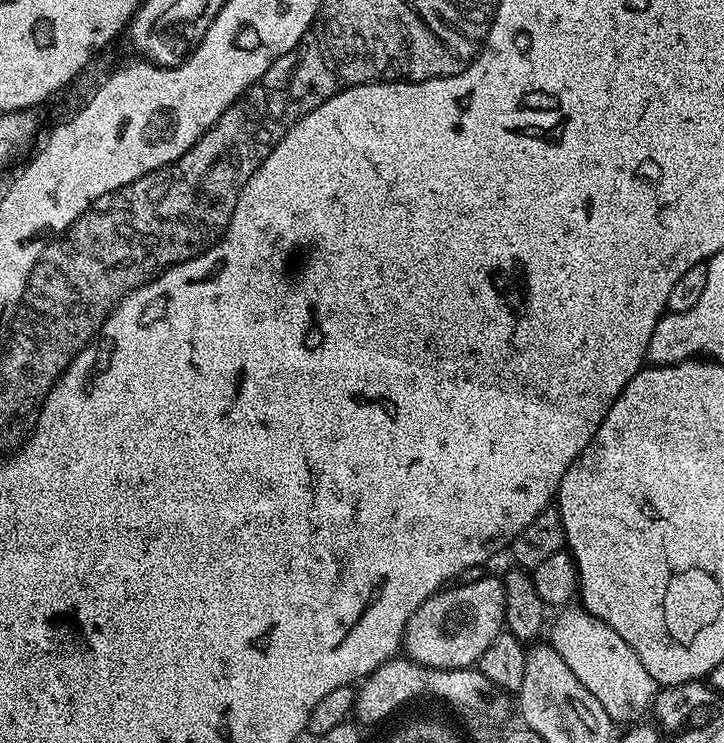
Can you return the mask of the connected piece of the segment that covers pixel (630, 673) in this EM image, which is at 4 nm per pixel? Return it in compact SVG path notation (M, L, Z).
M565 607L561 611L565 612L557 618L556 625L552 628L552 637L550 637L552 647L570 666L570 670L574 672L575 677L582 682L582 685L586 686L586 689L590 690L591 694L594 694L602 702L603 709L606 710L612 720L615 722L621 722L621 720L639 721L643 717L640 715L647 708L649 711L653 707L658 691L656 680L650 678L650 674L646 674L646 666L642 666L638 654L634 654L630 645L610 625L584 611L583 607L572 607Z

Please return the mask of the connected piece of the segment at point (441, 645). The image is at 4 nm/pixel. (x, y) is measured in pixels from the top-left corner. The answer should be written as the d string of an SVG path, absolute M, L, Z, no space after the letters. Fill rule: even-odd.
M484 576L481 580L470 581L469 584L459 584L457 583L455 586L448 586L439 592L435 592L430 598L426 598L426 602L422 602L422 606L418 606L418 610L414 610L414 614L408 619L404 627L402 648L406 653L407 659L413 660L416 664L425 664L428 668L470 668L479 661L481 654L486 650L486 646L490 646L490 642L494 642L494 638L500 635L502 629L505 627L503 583L497 577L495 580L492 576Z

